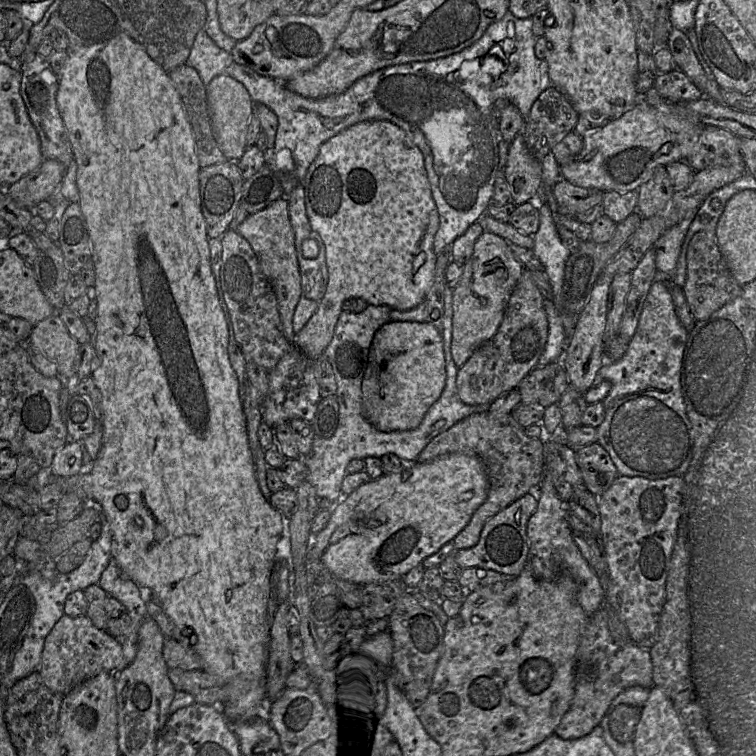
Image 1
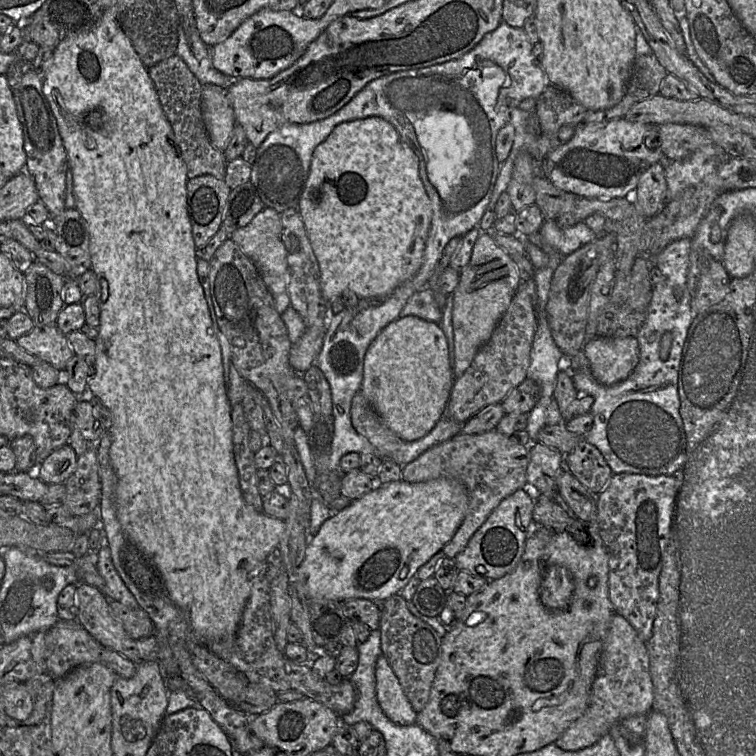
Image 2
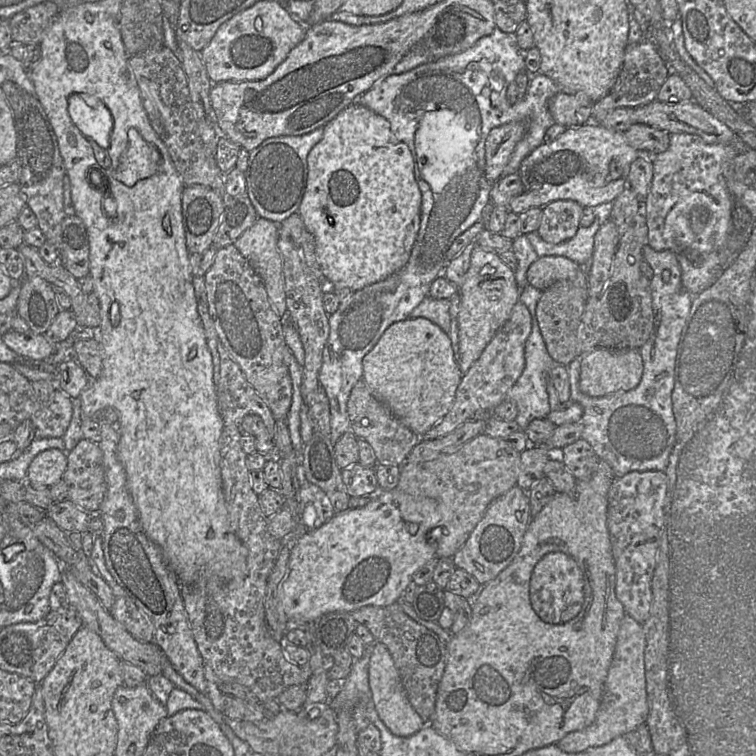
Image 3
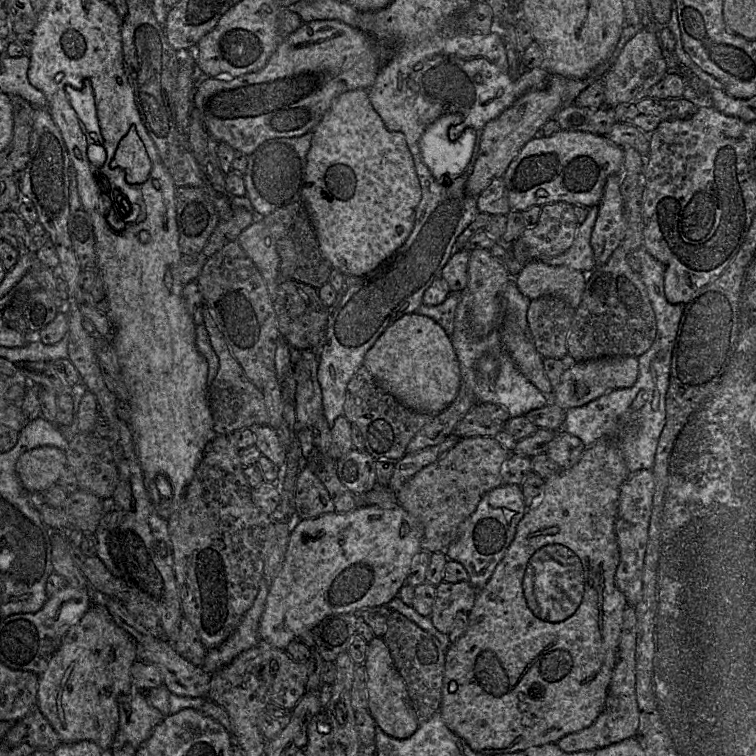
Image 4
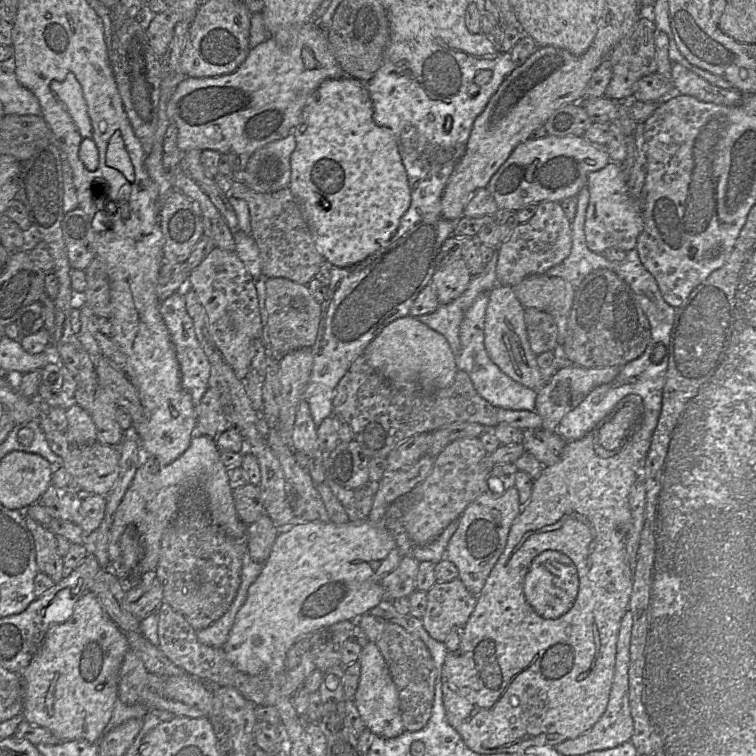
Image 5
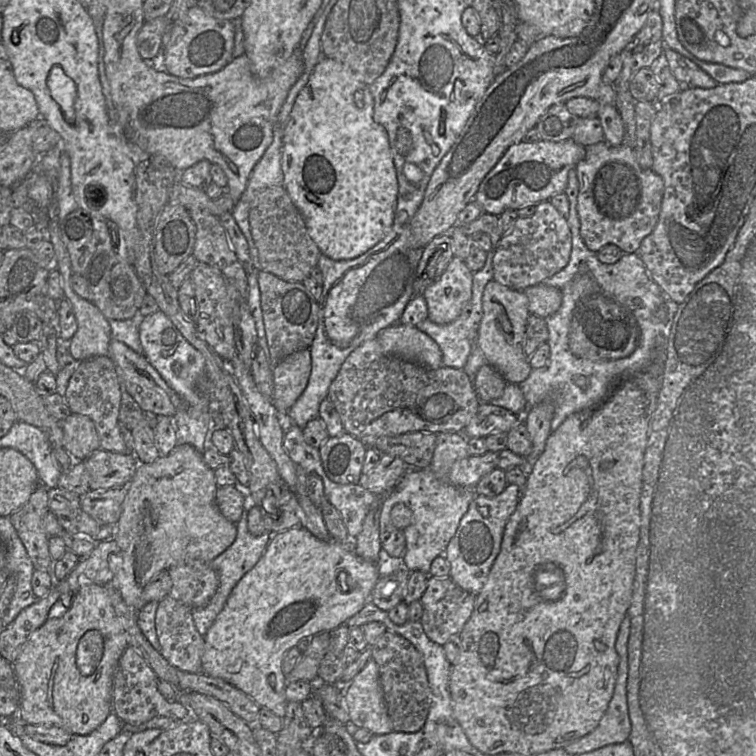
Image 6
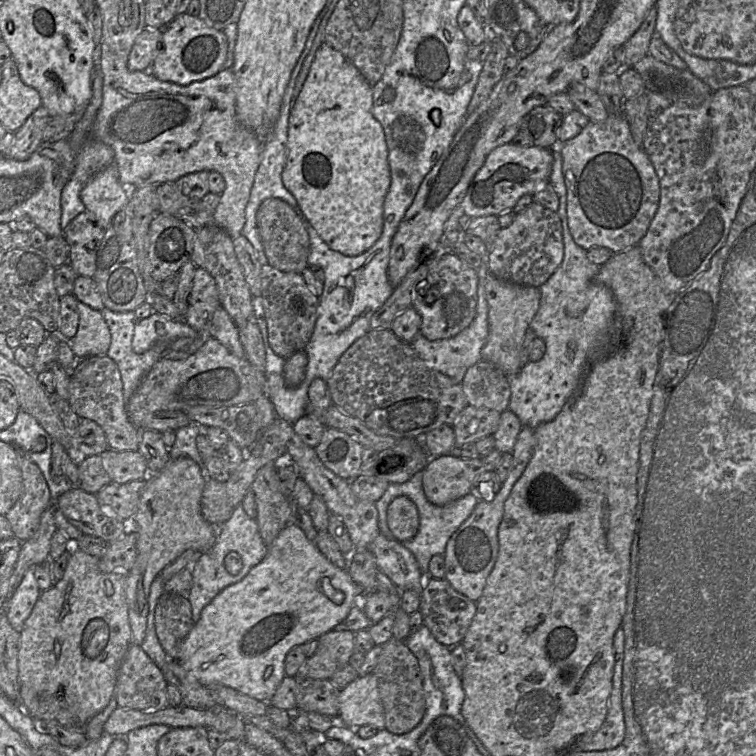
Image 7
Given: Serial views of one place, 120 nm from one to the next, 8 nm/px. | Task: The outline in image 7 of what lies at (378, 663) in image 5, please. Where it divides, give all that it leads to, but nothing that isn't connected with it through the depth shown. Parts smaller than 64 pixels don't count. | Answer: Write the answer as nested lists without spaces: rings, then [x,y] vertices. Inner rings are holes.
[[[372,672],[360,675],[340,690],[335,720],[349,728],[371,726],[376,730],[385,729],[377,678]]]

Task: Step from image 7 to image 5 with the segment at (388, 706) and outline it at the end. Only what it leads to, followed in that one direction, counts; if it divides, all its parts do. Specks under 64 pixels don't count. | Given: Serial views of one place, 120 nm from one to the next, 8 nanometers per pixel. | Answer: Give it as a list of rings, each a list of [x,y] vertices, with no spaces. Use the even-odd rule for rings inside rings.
[[[387,622],[376,644],[385,659],[398,691],[404,729],[406,731],[421,730],[432,716],[437,676],[437,670],[428,647],[419,637],[392,622]]]

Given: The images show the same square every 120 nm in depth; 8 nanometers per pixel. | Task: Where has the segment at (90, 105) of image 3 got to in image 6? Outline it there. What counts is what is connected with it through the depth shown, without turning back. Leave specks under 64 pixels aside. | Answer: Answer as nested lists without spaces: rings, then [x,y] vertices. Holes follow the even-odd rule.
[[[55,65],[49,72],[47,86],[52,98],[64,113],[65,120],[69,124],[74,124],[76,118],[74,103],[77,97],[75,82],[65,74],[61,66]]]

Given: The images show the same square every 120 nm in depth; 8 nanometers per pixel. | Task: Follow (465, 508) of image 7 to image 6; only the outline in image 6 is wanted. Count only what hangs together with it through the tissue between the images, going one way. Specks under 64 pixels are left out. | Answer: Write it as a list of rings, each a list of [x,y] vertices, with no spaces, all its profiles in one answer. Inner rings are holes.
[[[409,468],[395,488],[384,499],[380,514],[381,548],[389,547],[388,525],[391,520],[391,510],[398,503],[404,503],[412,511],[412,522],[405,528],[406,553],[404,564],[412,571],[422,571],[430,574],[432,561],[444,555],[446,548],[456,533],[462,517],[468,511],[477,493],[472,487],[455,486],[447,481],[441,481],[431,468]]]

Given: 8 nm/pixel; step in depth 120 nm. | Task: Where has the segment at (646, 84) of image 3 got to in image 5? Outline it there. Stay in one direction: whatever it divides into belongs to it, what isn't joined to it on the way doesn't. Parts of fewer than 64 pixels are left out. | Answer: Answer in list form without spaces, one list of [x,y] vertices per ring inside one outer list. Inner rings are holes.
[[[653,6],[640,10],[640,20],[634,33],[623,39],[610,55],[613,77],[605,95],[610,99],[625,99],[634,95],[637,82],[644,76],[657,72],[657,53],[655,45],[656,25],[654,23]]]

